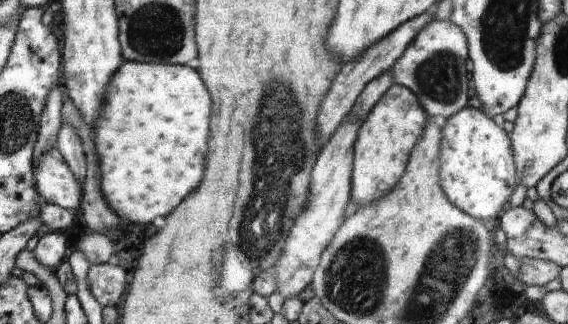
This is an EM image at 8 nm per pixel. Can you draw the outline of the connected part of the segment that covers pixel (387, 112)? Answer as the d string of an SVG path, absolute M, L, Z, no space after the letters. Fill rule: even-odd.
M391 85L377 101L358 130L354 144L353 199L358 206L381 200L393 190L405 172L409 155L425 132L429 115L414 91L406 86Z

